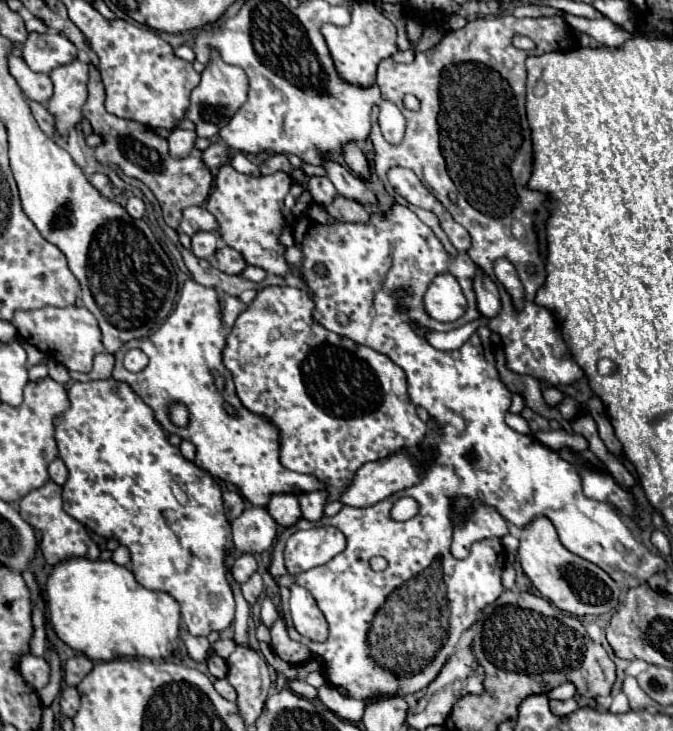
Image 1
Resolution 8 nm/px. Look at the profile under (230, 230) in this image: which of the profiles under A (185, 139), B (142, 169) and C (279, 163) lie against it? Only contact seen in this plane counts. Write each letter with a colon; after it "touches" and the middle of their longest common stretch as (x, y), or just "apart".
A: apart
B: touches (210, 189)
C: touches (276, 171)

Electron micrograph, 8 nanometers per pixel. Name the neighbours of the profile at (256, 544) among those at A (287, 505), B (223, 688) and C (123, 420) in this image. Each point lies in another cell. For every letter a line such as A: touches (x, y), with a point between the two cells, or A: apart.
A: touches (272, 517)
B: apart
C: touches (232, 542)

